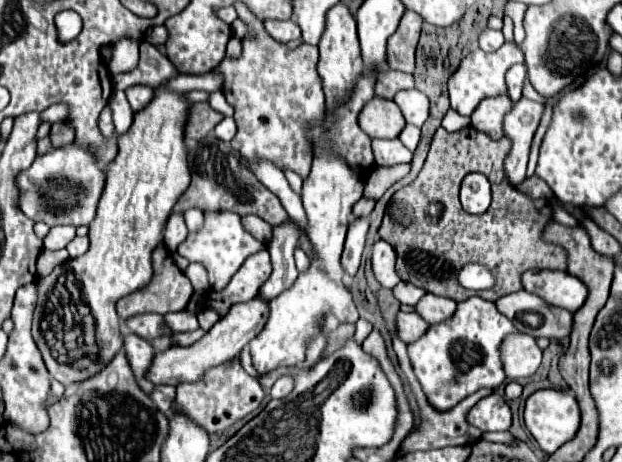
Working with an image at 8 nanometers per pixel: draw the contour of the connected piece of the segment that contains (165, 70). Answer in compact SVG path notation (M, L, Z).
M150 42L140 44L140 64L136 70L114 76L114 90L132 88L134 84L146 84L150 88L158 88L170 78L178 76L178 68L158 52L158 48Z

